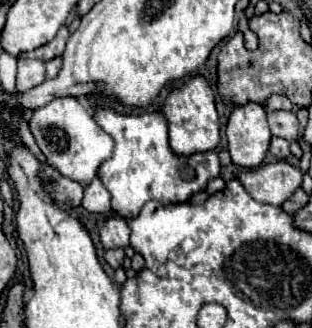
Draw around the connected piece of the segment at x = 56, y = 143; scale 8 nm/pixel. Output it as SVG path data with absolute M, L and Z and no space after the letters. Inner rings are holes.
M55 97L45 107L35 109L29 119L29 129L47 157L47 163L83 187L87 187L97 175L99 165L113 155L111 135L95 123L93 115L79 103L77 97Z

